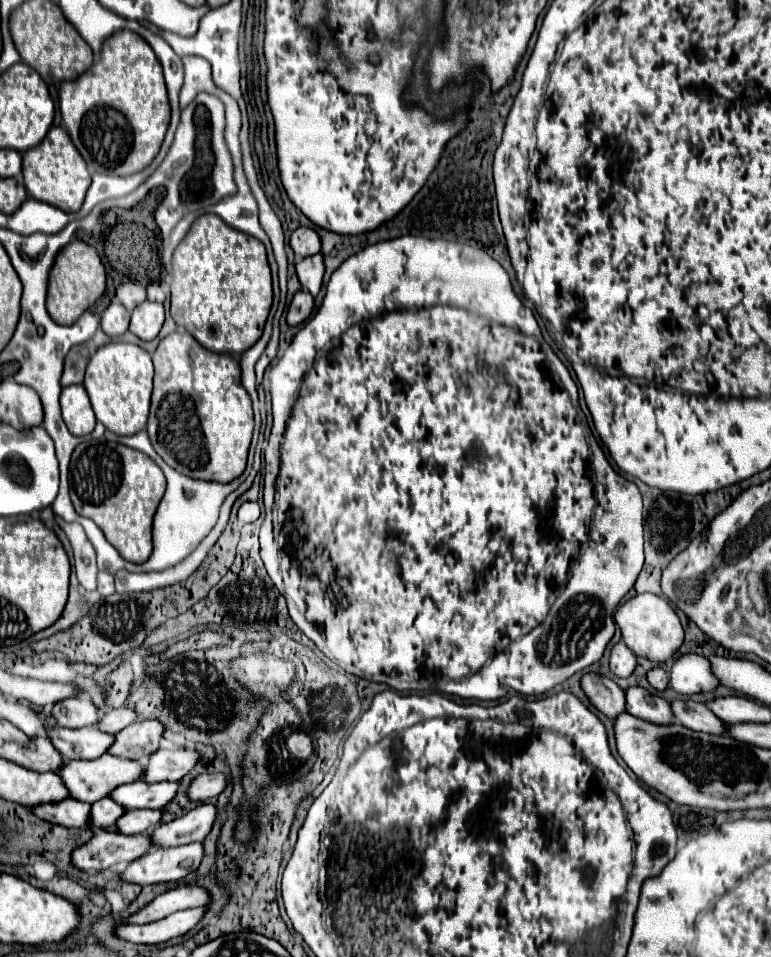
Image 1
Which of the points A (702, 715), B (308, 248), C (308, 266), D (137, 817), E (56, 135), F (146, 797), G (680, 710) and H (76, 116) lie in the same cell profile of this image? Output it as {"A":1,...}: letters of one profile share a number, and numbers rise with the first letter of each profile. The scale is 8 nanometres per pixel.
{"A":1,"B":2,"C":3,"D":4,"E":5,"F":6,"G":1,"H":7}

